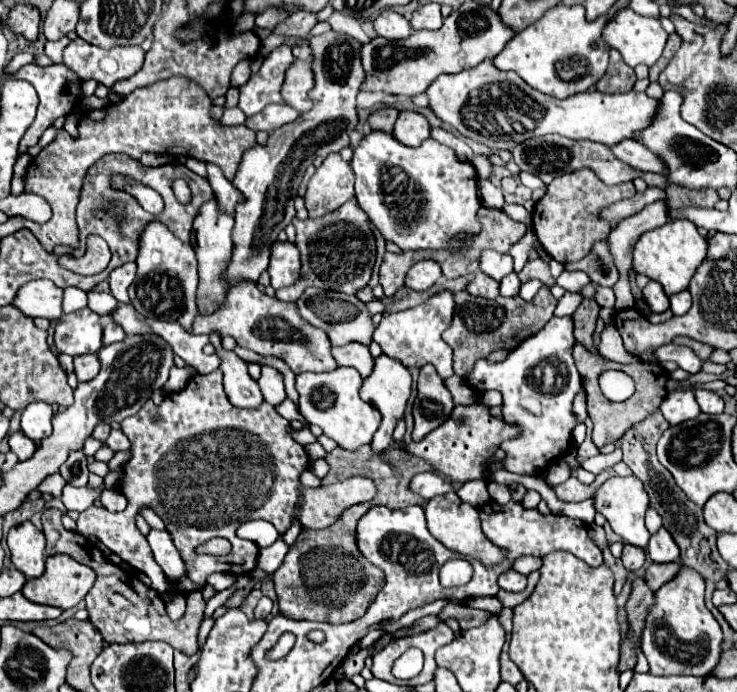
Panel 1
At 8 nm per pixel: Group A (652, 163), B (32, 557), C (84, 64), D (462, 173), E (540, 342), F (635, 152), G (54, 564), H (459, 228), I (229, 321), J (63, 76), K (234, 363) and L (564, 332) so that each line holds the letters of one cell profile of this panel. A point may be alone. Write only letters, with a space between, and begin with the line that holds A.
A F
B
C
D H
E L
G
I
J
K

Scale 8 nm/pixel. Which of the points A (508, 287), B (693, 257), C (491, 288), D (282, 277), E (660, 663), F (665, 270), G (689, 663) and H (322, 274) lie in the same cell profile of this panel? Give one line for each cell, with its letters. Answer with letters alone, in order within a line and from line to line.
A
B F
C
D
E G
H

